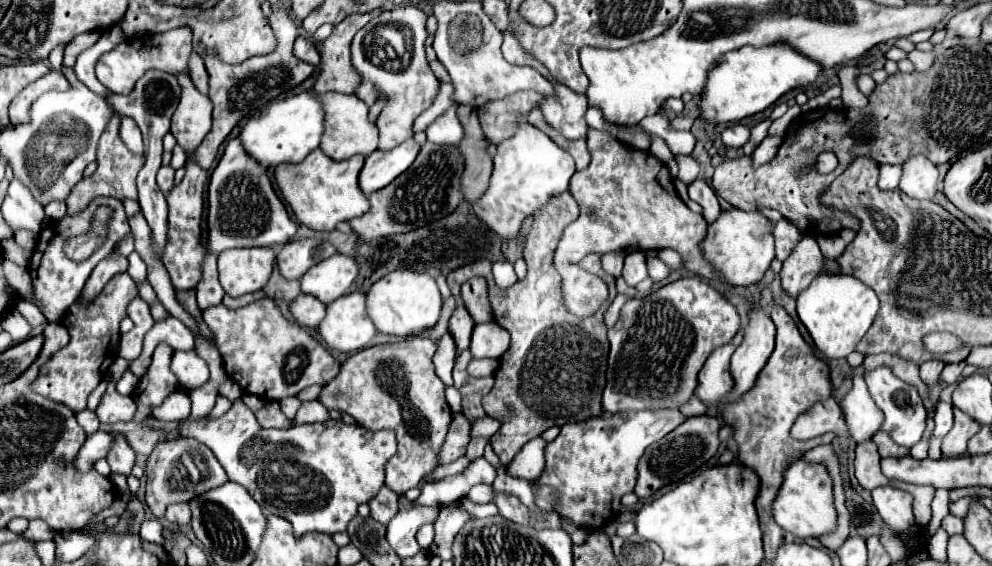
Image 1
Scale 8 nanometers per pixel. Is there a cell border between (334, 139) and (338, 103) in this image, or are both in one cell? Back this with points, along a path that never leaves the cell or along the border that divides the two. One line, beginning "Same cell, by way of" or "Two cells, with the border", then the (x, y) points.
Same cell, by way of (341, 122)

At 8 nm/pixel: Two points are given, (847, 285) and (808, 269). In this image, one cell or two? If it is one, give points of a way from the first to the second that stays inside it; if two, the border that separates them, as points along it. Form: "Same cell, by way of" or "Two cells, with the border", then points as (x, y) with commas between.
Two cells, with the border (796, 298), (801, 293), (801, 290), (804, 290), (804, 287), (807, 287), (813, 281), (815, 276), (842, 273)

